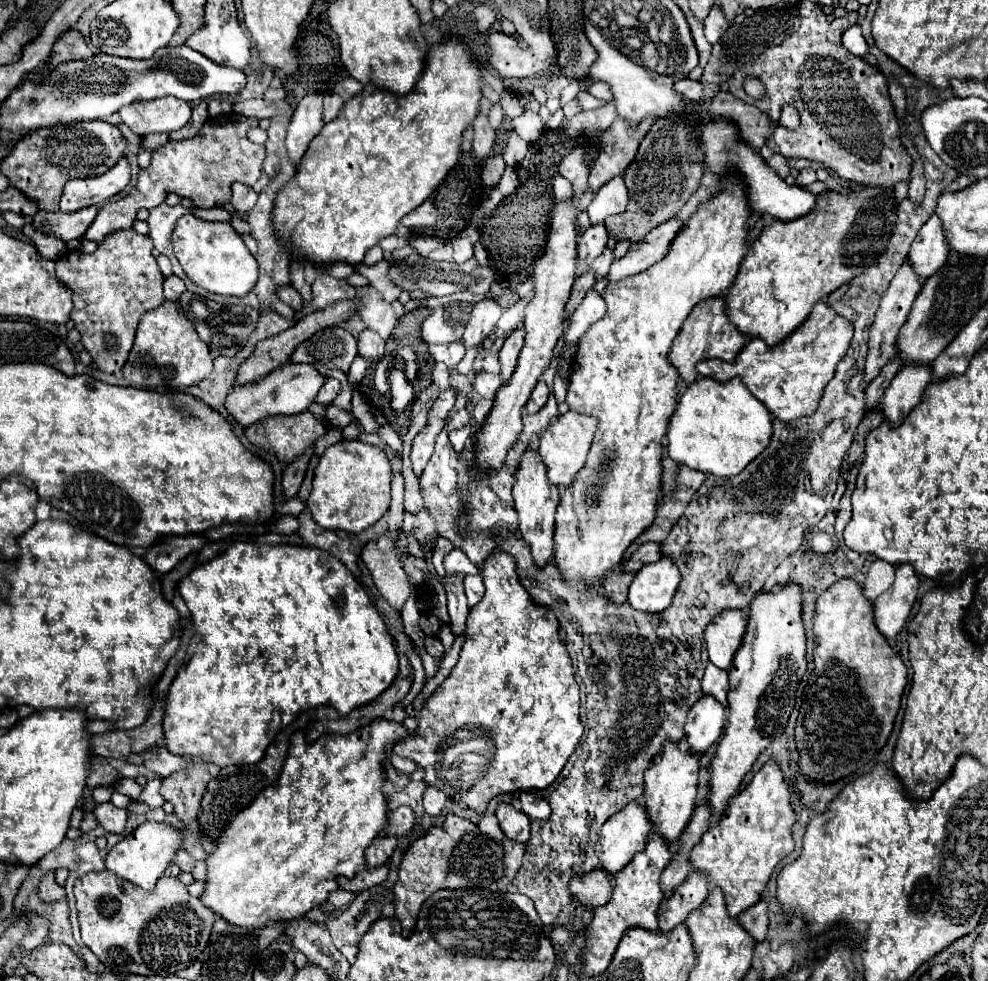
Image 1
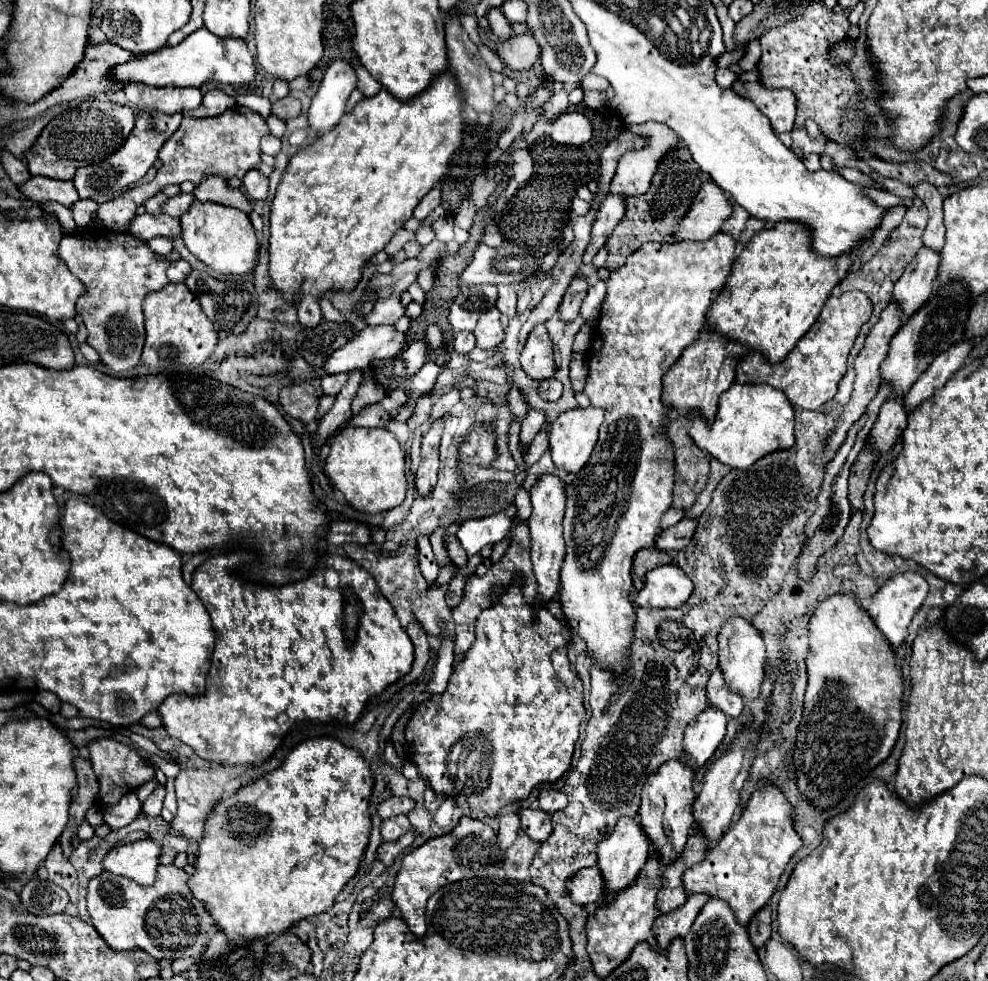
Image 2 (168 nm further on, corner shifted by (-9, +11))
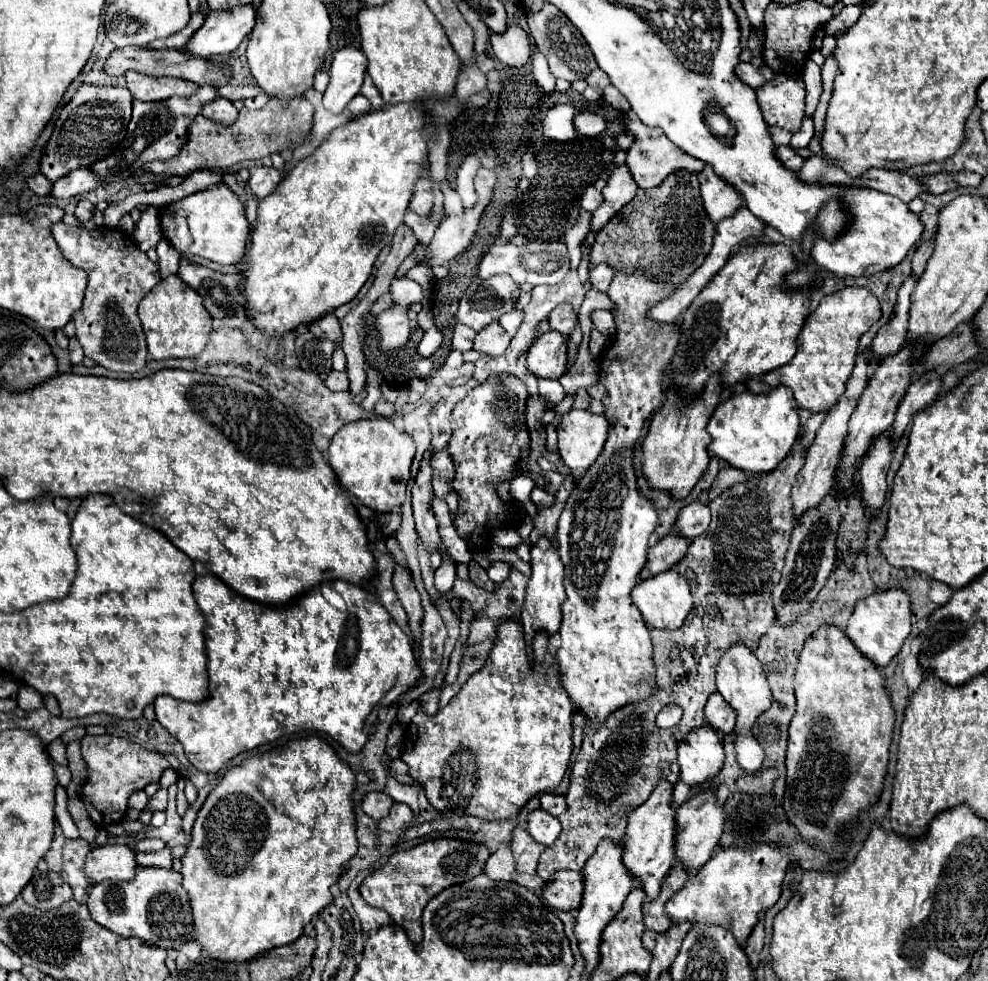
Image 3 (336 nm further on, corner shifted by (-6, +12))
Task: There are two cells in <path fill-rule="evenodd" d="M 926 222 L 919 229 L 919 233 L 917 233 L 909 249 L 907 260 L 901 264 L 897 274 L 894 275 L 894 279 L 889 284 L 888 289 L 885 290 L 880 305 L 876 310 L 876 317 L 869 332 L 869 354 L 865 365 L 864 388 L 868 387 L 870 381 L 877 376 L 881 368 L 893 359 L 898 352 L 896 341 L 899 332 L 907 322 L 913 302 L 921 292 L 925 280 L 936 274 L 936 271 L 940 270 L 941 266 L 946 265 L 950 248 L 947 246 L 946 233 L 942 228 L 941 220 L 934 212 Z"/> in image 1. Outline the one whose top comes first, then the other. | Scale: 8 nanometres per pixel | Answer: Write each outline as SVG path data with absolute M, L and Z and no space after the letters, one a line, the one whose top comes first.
M932 213L926 222L912 242L907 258L911 262L914 274L917 274L922 282L936 274L941 266L946 265L950 252L945 230L937 214Z
M905 260L899 267L897 274L894 275L894 279L889 284L888 289L885 290L869 332L869 354L865 365L864 388L868 387L870 381L877 376L881 368L893 359L898 352L896 341L899 332L901 332L901 327L907 322L913 302L915 302L917 295L921 292L923 284L924 282L922 282L921 278L914 274L911 262Z

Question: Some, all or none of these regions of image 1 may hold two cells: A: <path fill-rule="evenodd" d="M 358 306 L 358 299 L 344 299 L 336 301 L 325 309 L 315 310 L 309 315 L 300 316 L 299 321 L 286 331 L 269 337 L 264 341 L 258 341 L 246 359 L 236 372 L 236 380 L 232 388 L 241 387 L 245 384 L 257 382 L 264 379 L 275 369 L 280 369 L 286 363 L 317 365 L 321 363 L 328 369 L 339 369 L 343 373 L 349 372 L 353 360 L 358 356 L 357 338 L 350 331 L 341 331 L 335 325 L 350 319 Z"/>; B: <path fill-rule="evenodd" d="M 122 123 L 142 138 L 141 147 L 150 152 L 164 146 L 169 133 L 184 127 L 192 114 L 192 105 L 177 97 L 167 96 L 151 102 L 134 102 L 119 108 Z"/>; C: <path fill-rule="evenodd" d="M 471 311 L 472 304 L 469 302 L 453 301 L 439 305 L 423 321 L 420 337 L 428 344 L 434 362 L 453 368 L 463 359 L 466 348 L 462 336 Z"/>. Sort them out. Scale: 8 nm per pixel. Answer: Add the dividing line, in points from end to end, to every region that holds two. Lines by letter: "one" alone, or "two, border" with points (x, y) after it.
A: two, border (332, 326), (325, 327), (307, 338), (290, 355), (290, 361)
B: two, border (168, 134), (165, 132), (149, 133), (141, 137)
C: two, border (461, 341), (444, 343), (428, 344)

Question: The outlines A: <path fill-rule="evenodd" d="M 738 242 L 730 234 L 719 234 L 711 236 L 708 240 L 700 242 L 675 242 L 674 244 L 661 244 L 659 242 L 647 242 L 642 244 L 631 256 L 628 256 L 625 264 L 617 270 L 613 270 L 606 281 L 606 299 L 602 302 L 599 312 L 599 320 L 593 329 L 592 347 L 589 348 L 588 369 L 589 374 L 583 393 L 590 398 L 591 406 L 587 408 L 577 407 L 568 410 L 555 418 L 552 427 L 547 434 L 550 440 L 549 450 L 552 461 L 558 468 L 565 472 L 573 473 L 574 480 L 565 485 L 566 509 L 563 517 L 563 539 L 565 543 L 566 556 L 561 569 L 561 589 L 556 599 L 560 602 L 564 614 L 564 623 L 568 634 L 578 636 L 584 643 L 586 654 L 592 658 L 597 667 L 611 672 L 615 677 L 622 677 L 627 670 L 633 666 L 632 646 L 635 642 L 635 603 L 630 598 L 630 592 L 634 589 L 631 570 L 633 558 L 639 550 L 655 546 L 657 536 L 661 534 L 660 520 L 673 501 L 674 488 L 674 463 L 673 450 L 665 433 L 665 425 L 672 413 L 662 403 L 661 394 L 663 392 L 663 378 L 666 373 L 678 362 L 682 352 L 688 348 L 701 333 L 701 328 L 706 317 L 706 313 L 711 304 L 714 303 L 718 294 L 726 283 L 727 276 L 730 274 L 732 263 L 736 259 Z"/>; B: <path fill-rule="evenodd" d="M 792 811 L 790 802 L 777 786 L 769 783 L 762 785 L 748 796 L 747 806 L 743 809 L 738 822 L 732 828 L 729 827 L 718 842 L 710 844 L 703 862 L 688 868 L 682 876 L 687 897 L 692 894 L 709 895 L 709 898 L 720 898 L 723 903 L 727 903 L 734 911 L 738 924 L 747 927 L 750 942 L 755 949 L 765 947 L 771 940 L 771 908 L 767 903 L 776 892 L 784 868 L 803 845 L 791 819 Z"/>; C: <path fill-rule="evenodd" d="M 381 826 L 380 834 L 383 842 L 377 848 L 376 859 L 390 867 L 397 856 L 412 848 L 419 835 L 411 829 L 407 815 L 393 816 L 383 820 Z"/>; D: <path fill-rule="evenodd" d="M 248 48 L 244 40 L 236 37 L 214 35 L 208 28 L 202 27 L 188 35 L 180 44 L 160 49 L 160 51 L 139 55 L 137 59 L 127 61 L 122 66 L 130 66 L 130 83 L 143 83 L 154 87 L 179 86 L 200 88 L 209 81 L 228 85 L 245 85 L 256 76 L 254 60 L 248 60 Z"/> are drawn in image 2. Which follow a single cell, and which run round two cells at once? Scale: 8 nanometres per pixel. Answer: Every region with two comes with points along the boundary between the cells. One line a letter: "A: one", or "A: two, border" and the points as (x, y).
A: two, border (591, 406), (602, 409), (603, 421), (589, 458), (575, 475)
B: two, border (766, 905), (751, 918), (747, 927)
C: two, border (410, 830), (406, 831), (398, 839), (383, 842)
D: one

